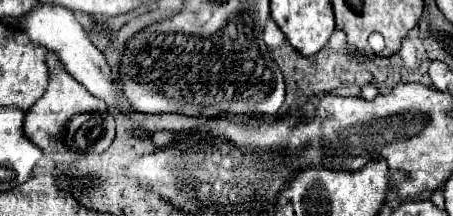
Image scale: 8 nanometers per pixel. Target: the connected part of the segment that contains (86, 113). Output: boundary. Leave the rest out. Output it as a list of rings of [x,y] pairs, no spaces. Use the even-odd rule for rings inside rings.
[[[52,52],[47,54],[47,66],[50,72],[48,88],[24,116],[26,138],[46,154],[66,156],[66,164],[78,164],[90,156],[98,156],[108,150],[116,134],[116,124],[114,114],[110,112],[106,102],[90,96],[90,92],[86,92],[86,88],[82,88],[82,84],[78,84],[62,68]]]

